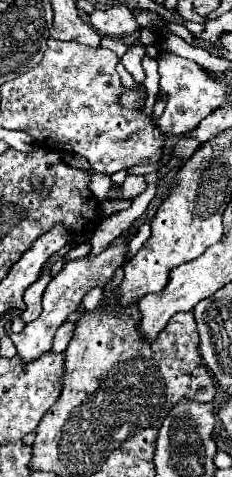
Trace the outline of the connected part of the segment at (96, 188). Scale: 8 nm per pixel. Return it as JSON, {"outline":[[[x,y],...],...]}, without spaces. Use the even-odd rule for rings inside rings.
{"outline":[[[95,172],[94,175],[90,176],[91,179],[89,183],[89,189],[92,192],[94,198],[99,202],[107,200],[107,192],[112,187],[109,176],[100,172]]]}

